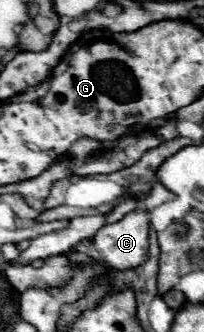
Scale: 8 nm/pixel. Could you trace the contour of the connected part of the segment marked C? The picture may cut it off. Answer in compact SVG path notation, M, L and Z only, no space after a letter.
M133 210L115 224L103 226L89 242L99 252L97 262L113 270L133 270L149 260L149 214Z

